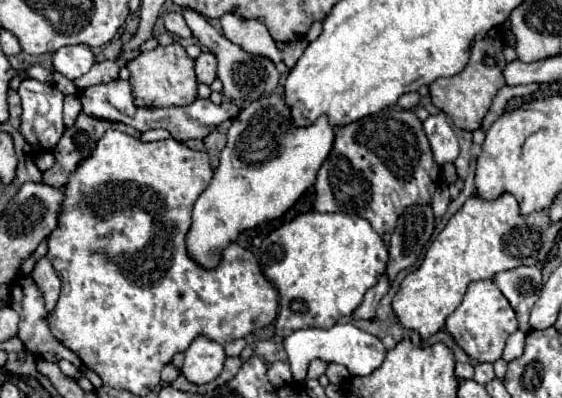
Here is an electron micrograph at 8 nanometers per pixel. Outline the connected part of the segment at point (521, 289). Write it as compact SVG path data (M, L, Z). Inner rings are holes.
M536 265L530 267L514 267L502 273L496 273L494 279L496 287L504 293L504 297L510 301L518 315L520 331L528 331L528 317L530 309L536 303L536 297L540 297L542 291L542 273Z

